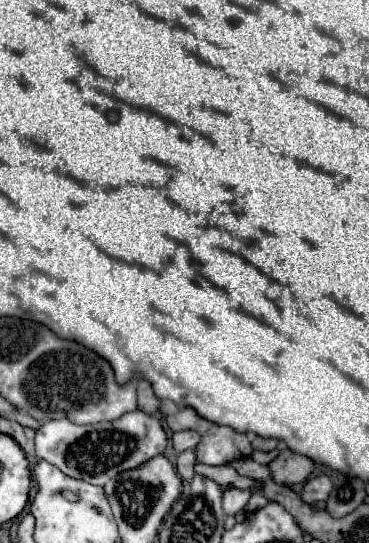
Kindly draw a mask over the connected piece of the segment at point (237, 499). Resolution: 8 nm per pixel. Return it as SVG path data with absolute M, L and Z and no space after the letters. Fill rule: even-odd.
M226 487L224 489L224 513L236 515L246 509L250 501L252 491L250 489L238 489L238 487Z

